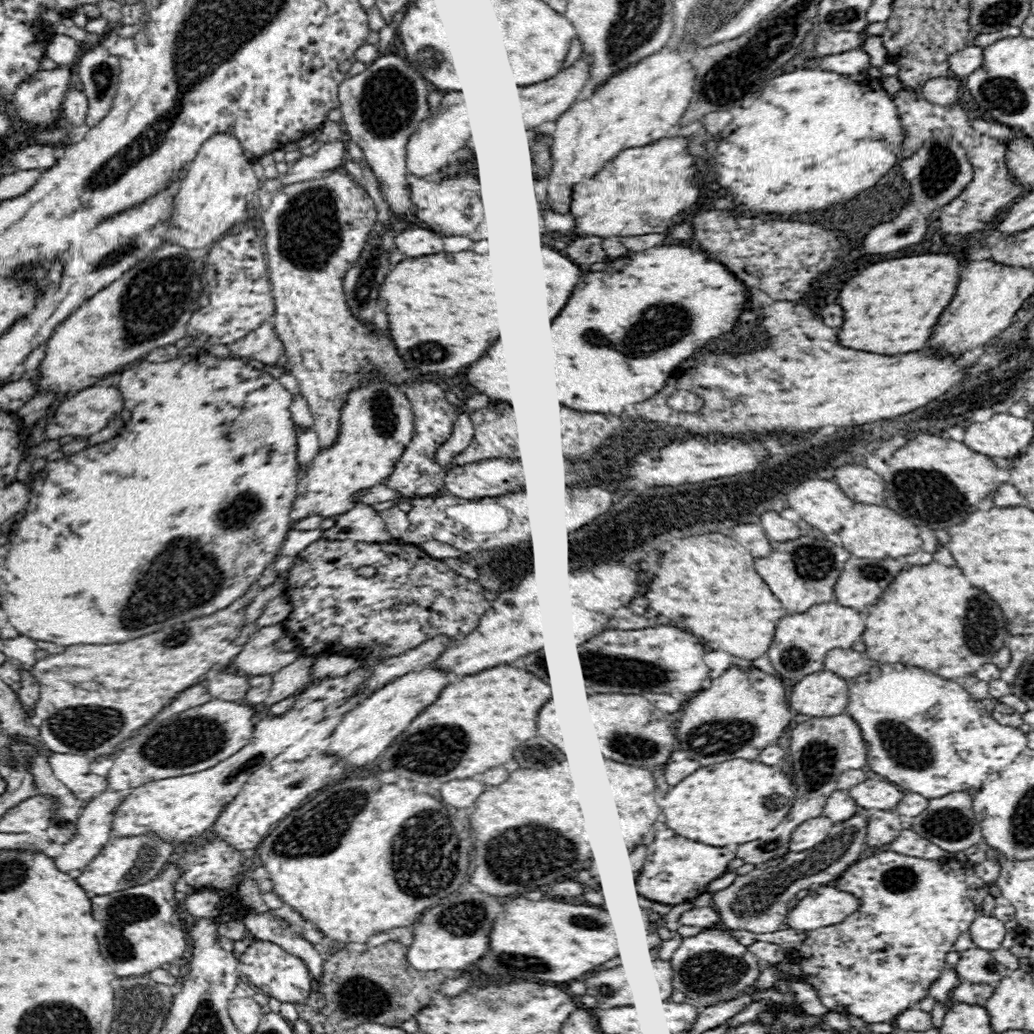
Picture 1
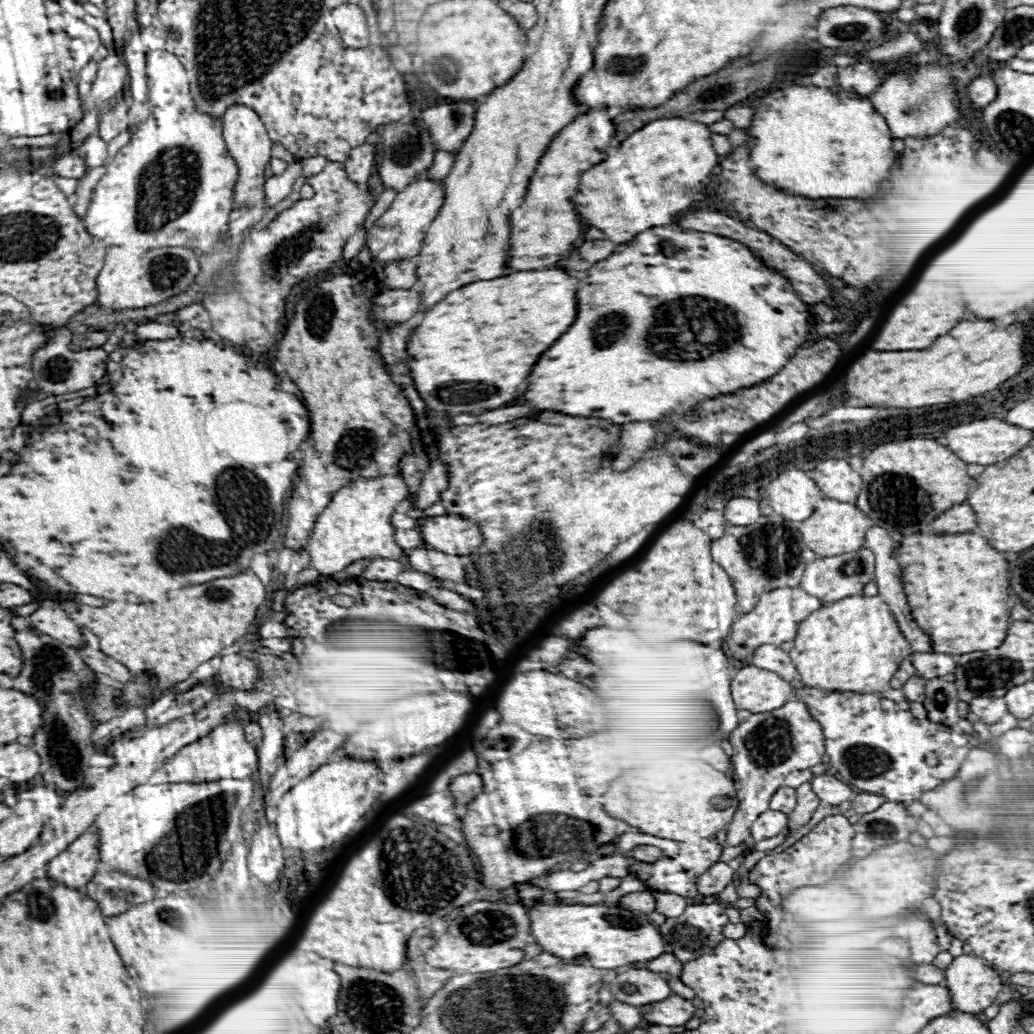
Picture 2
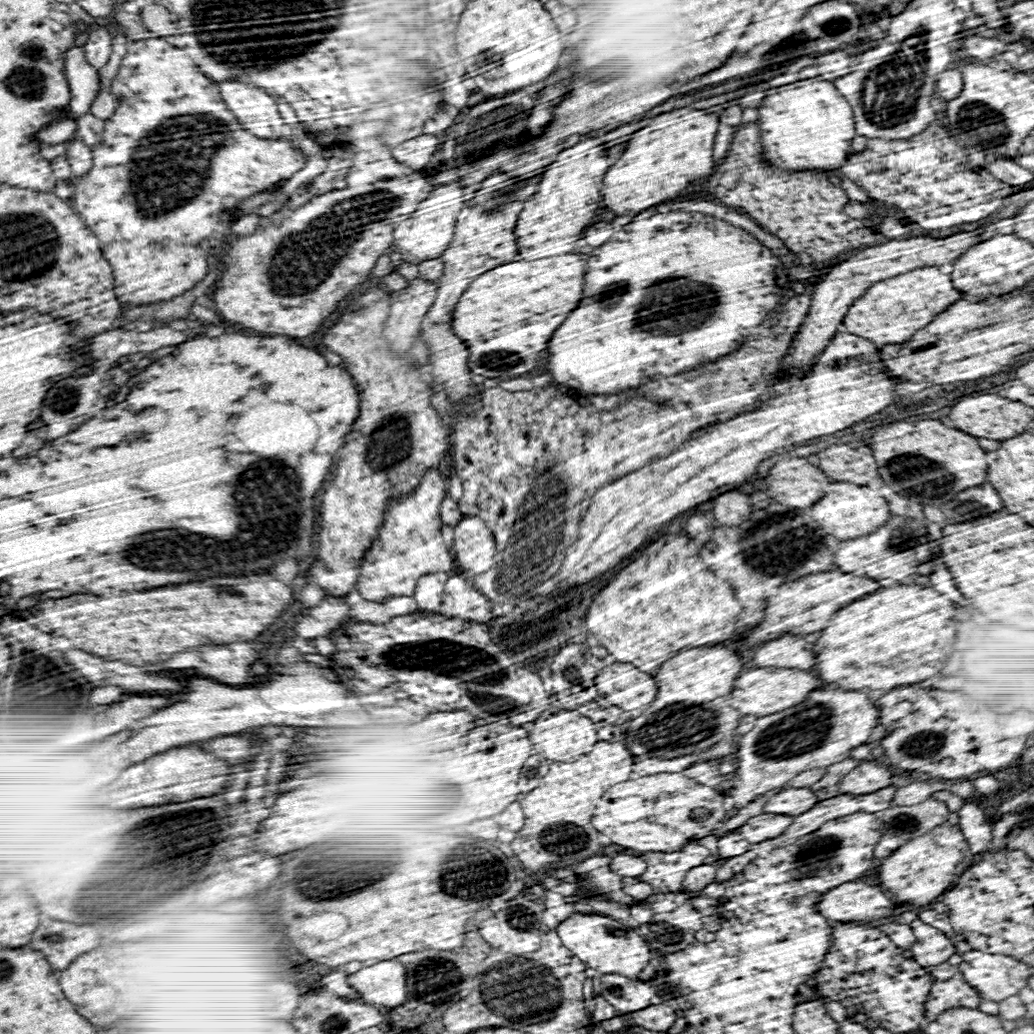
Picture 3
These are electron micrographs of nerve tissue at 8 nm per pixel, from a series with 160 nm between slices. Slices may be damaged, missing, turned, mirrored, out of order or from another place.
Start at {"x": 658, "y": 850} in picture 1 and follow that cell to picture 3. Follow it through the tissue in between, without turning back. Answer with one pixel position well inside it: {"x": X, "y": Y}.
{"x": 665, "y": 874}

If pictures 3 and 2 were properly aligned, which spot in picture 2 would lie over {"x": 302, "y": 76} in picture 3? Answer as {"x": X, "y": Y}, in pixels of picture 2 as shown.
{"x": 282, "y": 76}

